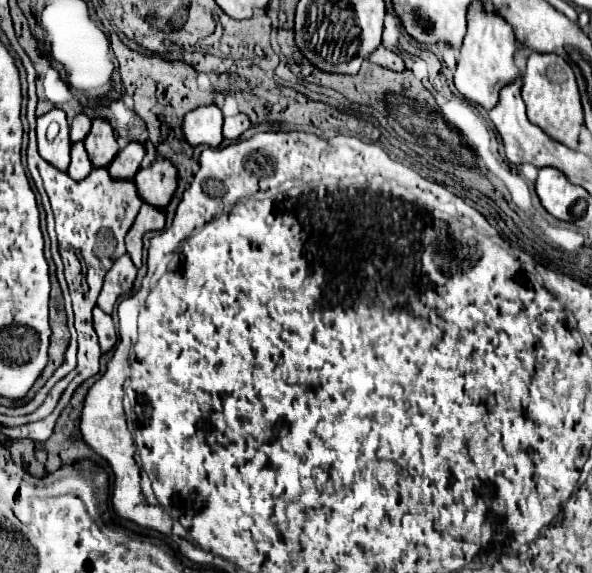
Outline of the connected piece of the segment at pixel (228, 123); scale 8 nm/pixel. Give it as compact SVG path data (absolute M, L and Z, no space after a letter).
M236 114L236 116L230 116L230 118L224 118L224 138L230 138L230 140L236 140L240 138L248 128L252 128L252 122L246 114Z

